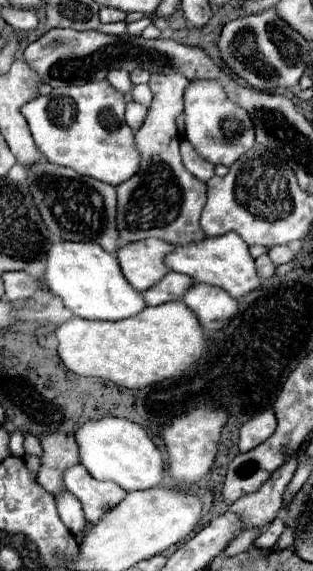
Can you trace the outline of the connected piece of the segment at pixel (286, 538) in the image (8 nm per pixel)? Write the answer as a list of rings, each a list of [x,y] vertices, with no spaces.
[[[287,529],[279,538],[277,545],[265,550],[265,553],[273,552],[273,551],[280,551],[281,549],[290,547],[294,542],[294,535],[295,534],[293,530]]]

